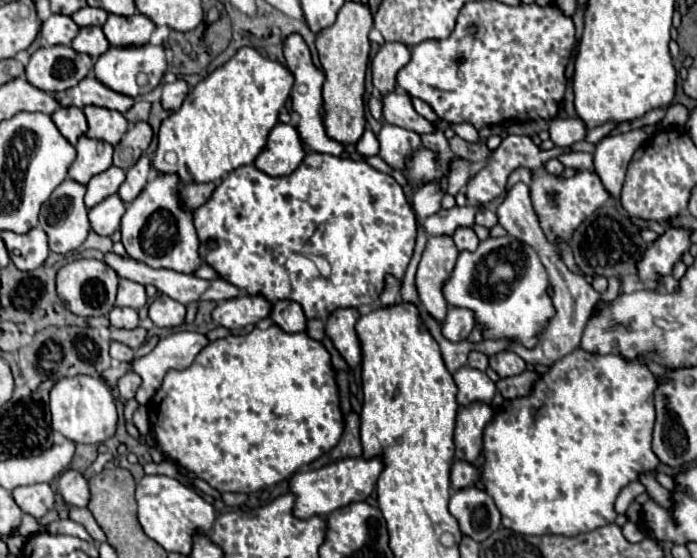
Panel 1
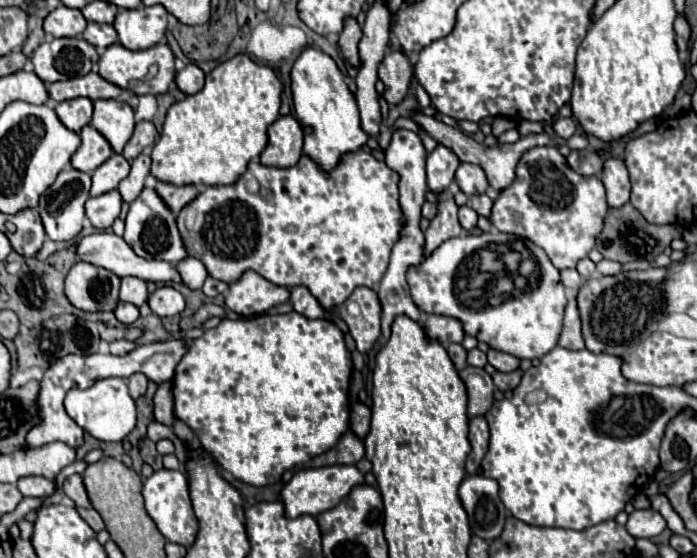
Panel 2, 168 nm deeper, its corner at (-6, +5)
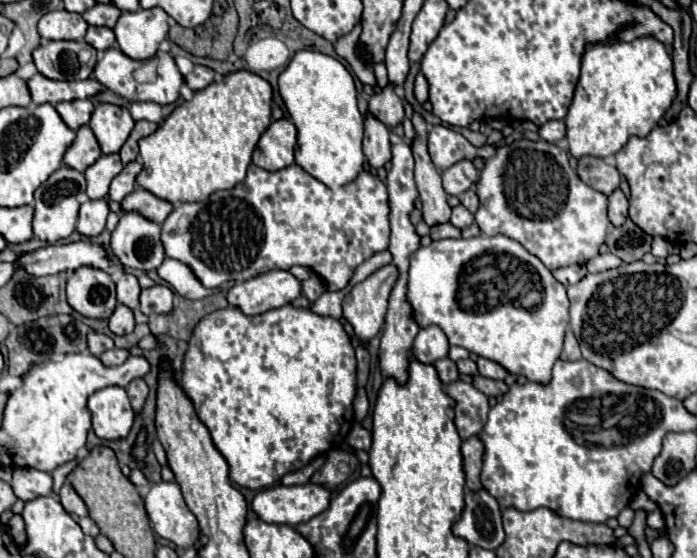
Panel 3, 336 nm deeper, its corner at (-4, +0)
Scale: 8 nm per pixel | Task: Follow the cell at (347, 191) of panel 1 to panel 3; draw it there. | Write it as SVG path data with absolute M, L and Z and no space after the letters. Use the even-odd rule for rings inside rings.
M251 165L247 177L233 189L217 191L205 201L177 203L161 225L161 239L167 257L187 263L197 279L209 289L221 287L223 283L247 281L271 269L289 271L291 267L301 265L319 275L325 281L327 291L341 291L349 285L355 269L363 261L389 249L389 211L387 185L371 171L361 171L355 181L339 191L329 191L299 165L273 173Z

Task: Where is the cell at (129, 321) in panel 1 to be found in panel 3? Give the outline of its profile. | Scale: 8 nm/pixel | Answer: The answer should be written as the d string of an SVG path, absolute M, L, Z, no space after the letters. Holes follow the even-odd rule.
M117 305L117 309L113 311L111 319L109 319L109 329L115 335L125 335L131 333L135 329L135 319L133 319L133 311L125 305Z

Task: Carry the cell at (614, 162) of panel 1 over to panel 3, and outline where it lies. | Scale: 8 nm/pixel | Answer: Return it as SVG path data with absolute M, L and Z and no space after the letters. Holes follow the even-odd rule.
M621 189L613 191L613 195L609 195L609 221L613 225L621 225L627 219L627 197Z

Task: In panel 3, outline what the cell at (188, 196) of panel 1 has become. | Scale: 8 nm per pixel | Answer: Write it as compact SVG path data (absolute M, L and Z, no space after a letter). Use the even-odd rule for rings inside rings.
M137 187L133 193L129 193L121 201L121 207L123 207L123 211L137 211L155 223L163 223L167 219L169 211L173 211L173 205L169 201L155 197L153 193L149 193L143 187Z

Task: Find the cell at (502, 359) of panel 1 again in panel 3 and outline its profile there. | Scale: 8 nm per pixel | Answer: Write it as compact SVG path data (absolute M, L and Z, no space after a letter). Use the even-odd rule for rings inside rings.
M479 357L477 367L479 367L479 375L483 375L483 377L489 377L489 379L505 379L507 377L507 371L495 361Z

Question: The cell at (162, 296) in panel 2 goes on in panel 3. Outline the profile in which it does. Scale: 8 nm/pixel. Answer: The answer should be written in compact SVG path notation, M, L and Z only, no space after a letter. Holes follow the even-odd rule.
M163 285L141 291L141 311L151 313L171 313L173 311L173 291Z

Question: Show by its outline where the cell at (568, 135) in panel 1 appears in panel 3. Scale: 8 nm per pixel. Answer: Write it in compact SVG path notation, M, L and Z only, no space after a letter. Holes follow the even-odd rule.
M547 121L545 125L539 127L539 135L541 135L541 139L545 139L549 143L557 143L557 141L565 139L567 127L563 121Z

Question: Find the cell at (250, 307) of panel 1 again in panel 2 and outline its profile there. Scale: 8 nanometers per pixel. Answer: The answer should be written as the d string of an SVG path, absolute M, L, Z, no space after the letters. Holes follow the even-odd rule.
M253 270L233 282L225 294L225 306L237 314L261 314L289 300L289 288L277 286Z

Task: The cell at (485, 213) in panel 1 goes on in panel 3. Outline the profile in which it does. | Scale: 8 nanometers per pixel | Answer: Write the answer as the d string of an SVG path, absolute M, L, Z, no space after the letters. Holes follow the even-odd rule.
M471 187L469 191L465 191L465 193L461 195L461 203L463 203L471 213L477 211L477 207L479 207L479 197L477 197L475 187Z

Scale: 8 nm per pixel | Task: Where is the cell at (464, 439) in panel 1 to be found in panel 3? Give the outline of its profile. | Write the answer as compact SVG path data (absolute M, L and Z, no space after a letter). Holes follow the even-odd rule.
M477 435L469 437L463 441L461 445L461 453L463 453L463 469L465 469L465 479L467 479L467 487L473 491L481 489L481 465L483 465L483 453L485 453L485 445L481 443L481 439Z

